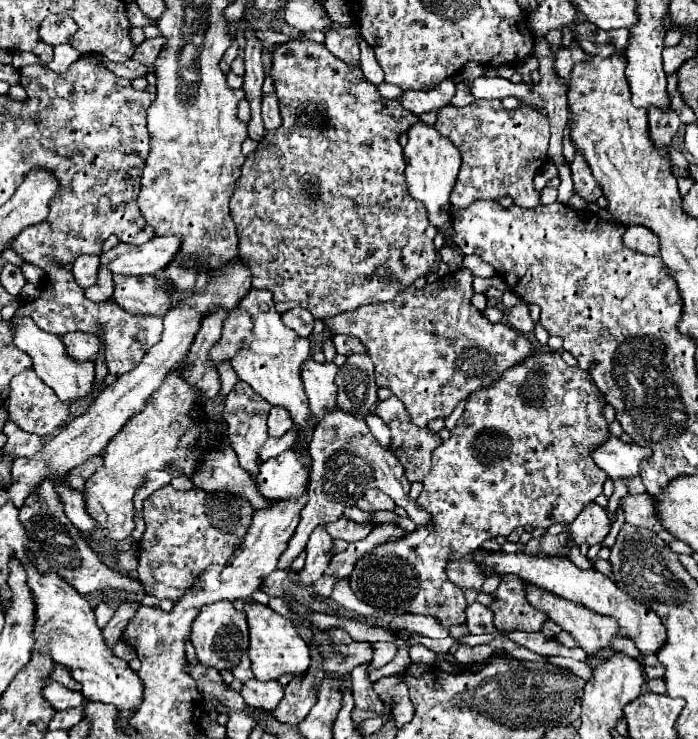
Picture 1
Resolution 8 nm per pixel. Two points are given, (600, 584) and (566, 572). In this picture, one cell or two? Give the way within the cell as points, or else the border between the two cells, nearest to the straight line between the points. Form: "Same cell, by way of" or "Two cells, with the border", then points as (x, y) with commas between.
Same cell, by way of (582, 585)

